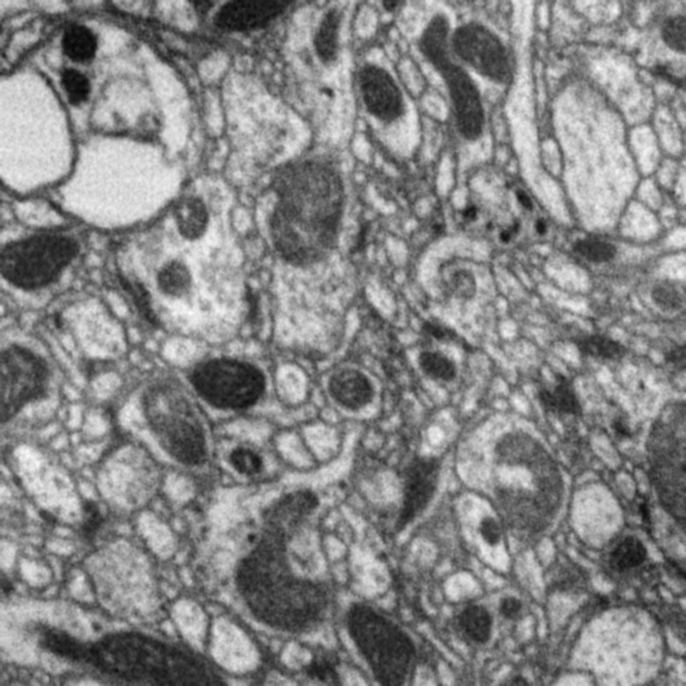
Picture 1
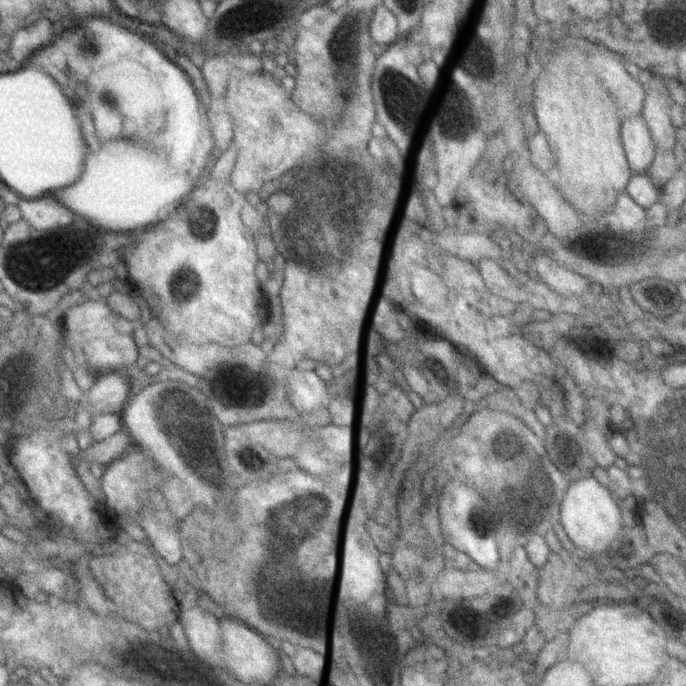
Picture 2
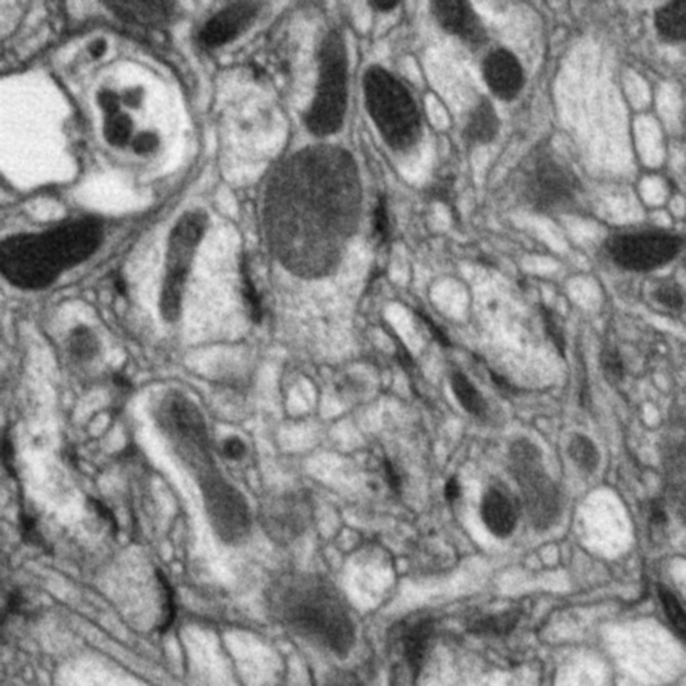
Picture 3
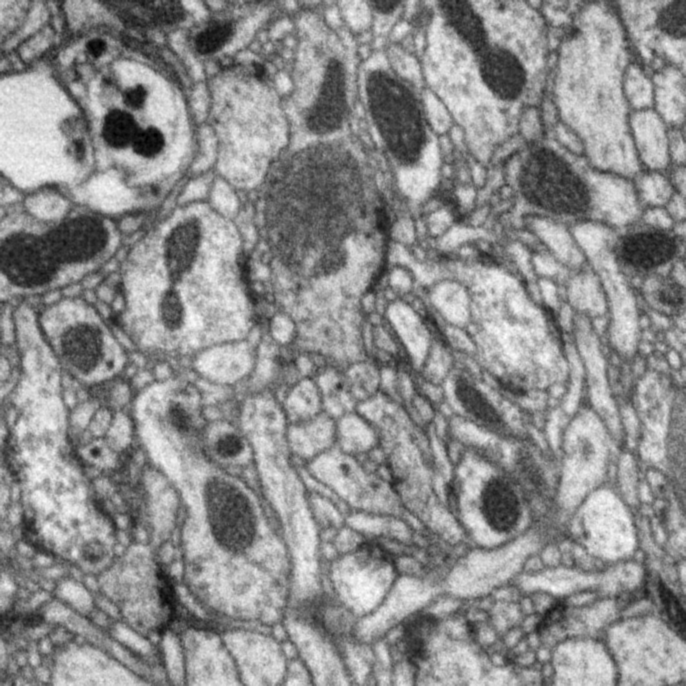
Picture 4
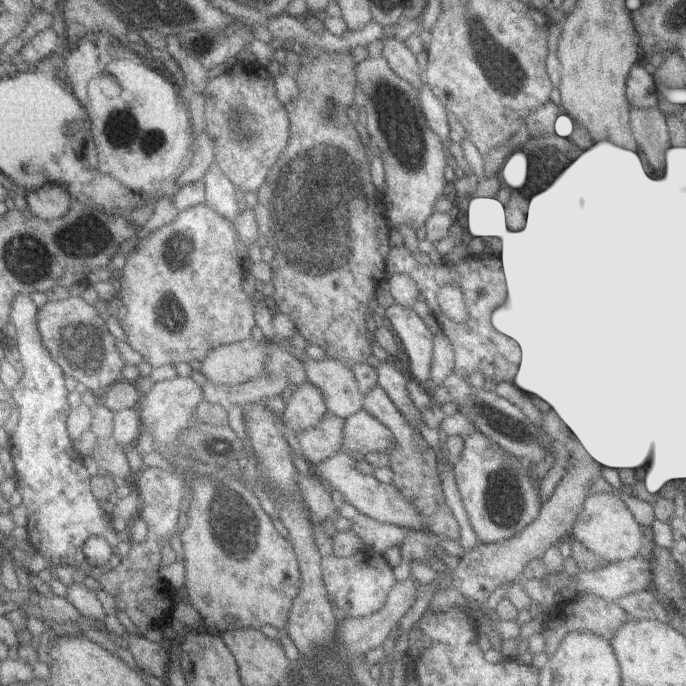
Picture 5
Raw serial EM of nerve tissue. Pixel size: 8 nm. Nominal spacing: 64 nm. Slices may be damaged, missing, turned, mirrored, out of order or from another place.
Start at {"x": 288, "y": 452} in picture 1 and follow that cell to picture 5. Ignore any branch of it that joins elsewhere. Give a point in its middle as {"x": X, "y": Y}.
{"x": 338, "y": 472}

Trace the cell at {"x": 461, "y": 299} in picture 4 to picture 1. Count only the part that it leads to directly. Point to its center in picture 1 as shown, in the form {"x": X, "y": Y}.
{"x": 425, "y": 277}

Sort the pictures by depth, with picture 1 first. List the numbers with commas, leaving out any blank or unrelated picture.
1, 2, 3, 4, 5

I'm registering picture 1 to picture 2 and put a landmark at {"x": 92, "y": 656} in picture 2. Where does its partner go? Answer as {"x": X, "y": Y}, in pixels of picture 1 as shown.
{"x": 83, "y": 654}

